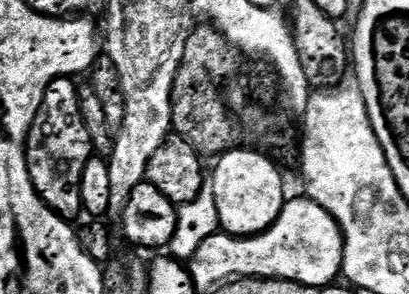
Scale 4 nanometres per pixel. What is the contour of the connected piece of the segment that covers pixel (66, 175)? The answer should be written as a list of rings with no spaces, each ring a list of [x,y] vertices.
[[[71,77],[56,78],[48,85],[46,96],[36,114],[34,124],[28,133],[28,171],[30,180],[38,196],[60,218],[73,220],[81,217],[82,172],[86,164],[94,157],[90,132],[80,107],[80,92],[77,83]]]

